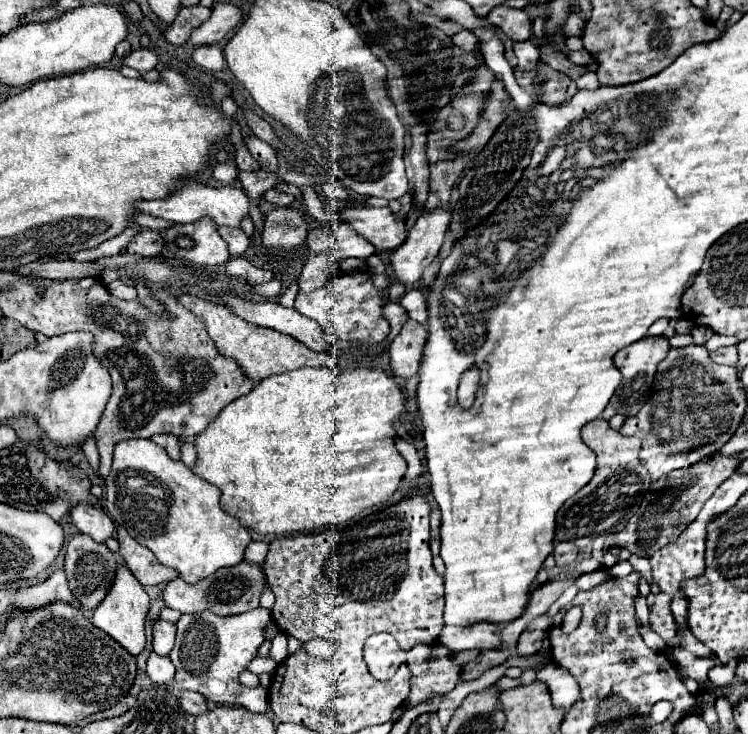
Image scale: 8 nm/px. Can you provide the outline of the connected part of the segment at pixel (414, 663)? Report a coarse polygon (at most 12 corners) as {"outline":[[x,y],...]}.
{"outline":[[417,644],[411,668],[407,706],[449,692],[461,678],[451,650]]}

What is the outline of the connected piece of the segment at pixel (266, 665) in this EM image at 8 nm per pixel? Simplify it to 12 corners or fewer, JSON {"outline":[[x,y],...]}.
{"outline":[[255,656],[249,664],[253,674],[273,672],[277,662],[271,656]]}

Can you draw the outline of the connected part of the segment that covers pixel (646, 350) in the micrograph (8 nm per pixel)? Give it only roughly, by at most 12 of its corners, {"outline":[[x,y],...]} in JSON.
{"outline":[[645,336],[615,356],[623,382],[609,402],[635,416],[669,340]]}

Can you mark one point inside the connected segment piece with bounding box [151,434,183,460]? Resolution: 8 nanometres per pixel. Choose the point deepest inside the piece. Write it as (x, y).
(172, 444)

